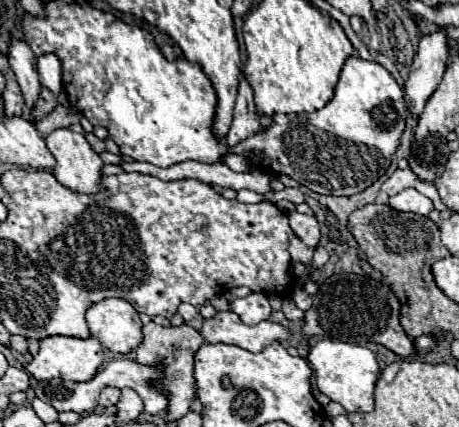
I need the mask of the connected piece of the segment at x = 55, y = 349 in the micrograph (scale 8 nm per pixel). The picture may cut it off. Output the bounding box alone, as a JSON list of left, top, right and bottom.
[25,336,103,382]

